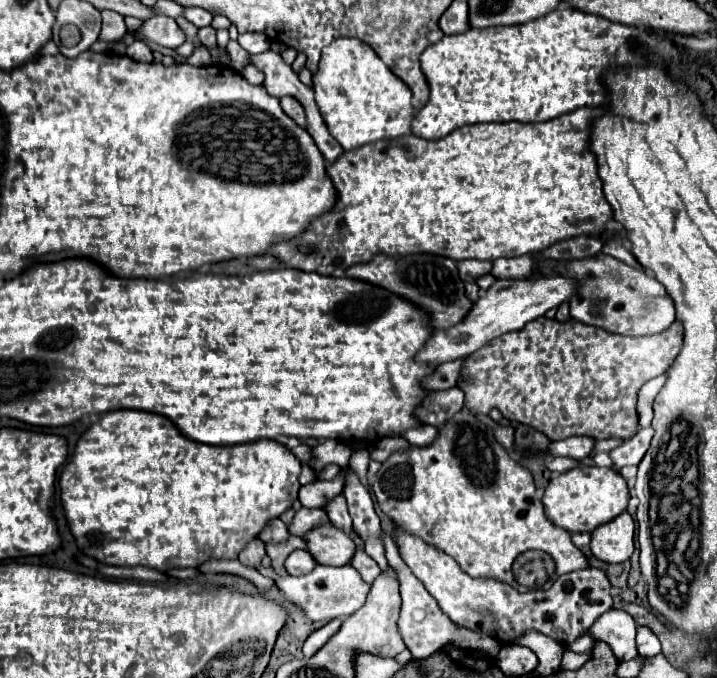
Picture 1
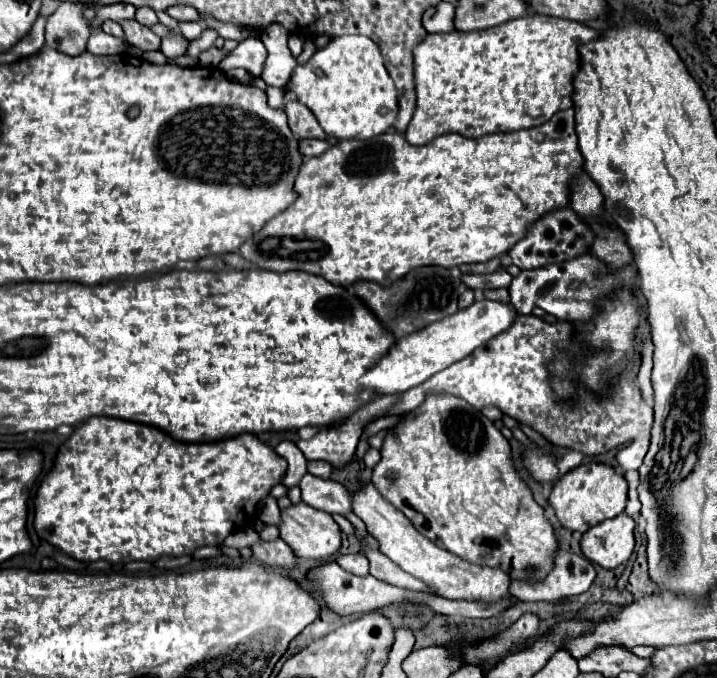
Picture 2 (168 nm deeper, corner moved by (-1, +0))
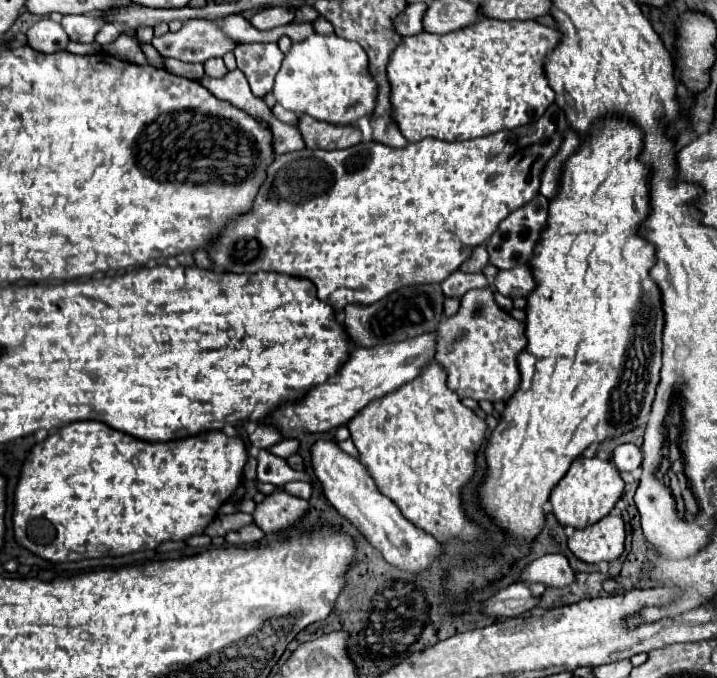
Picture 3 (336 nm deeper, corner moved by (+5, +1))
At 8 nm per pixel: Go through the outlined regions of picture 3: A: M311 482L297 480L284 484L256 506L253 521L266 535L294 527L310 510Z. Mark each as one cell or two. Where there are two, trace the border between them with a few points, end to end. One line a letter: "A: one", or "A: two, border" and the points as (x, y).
A: two, border (283, 487), (291, 494), (308, 500)

